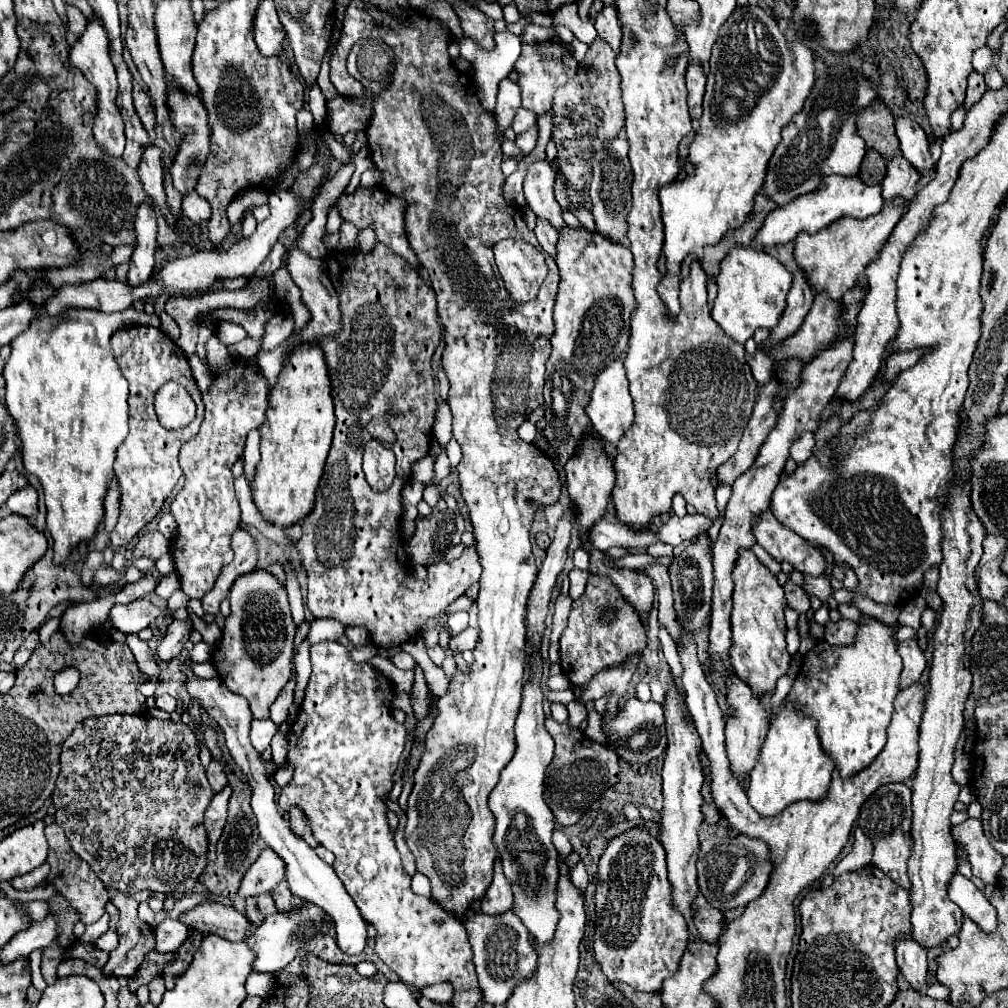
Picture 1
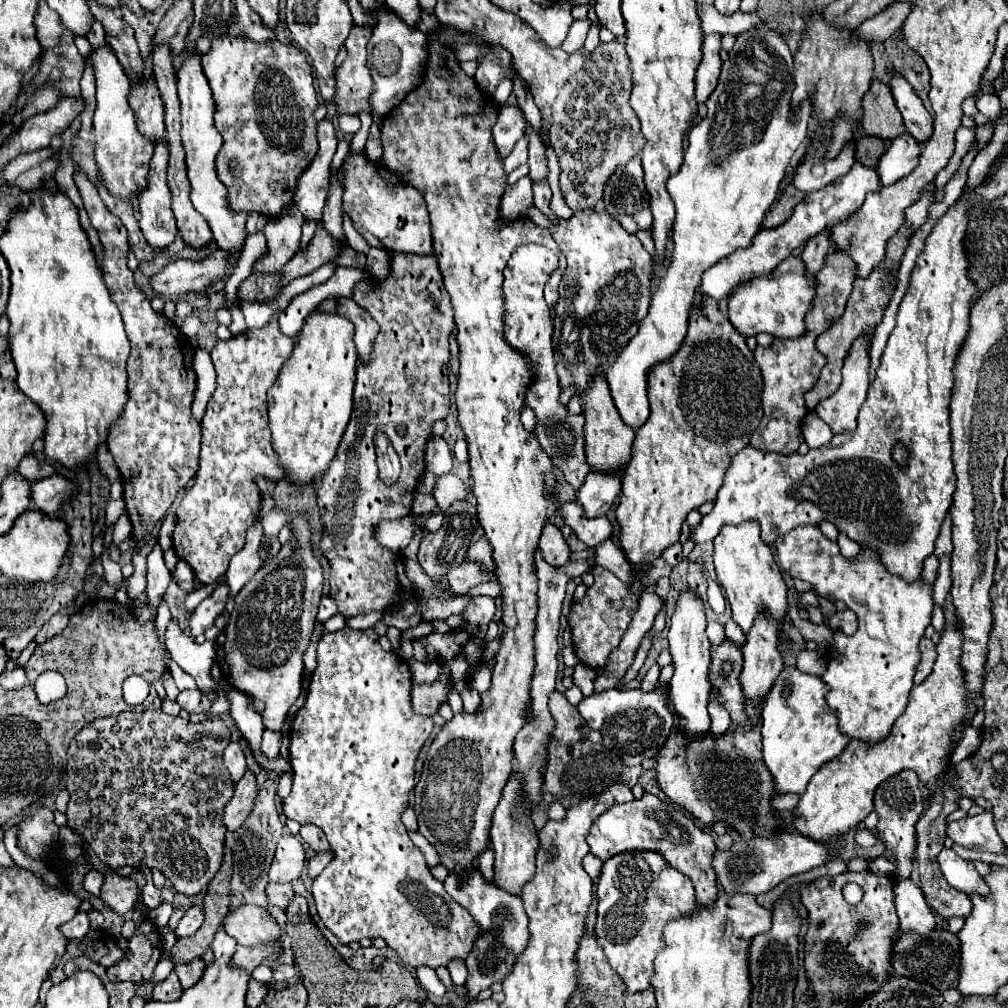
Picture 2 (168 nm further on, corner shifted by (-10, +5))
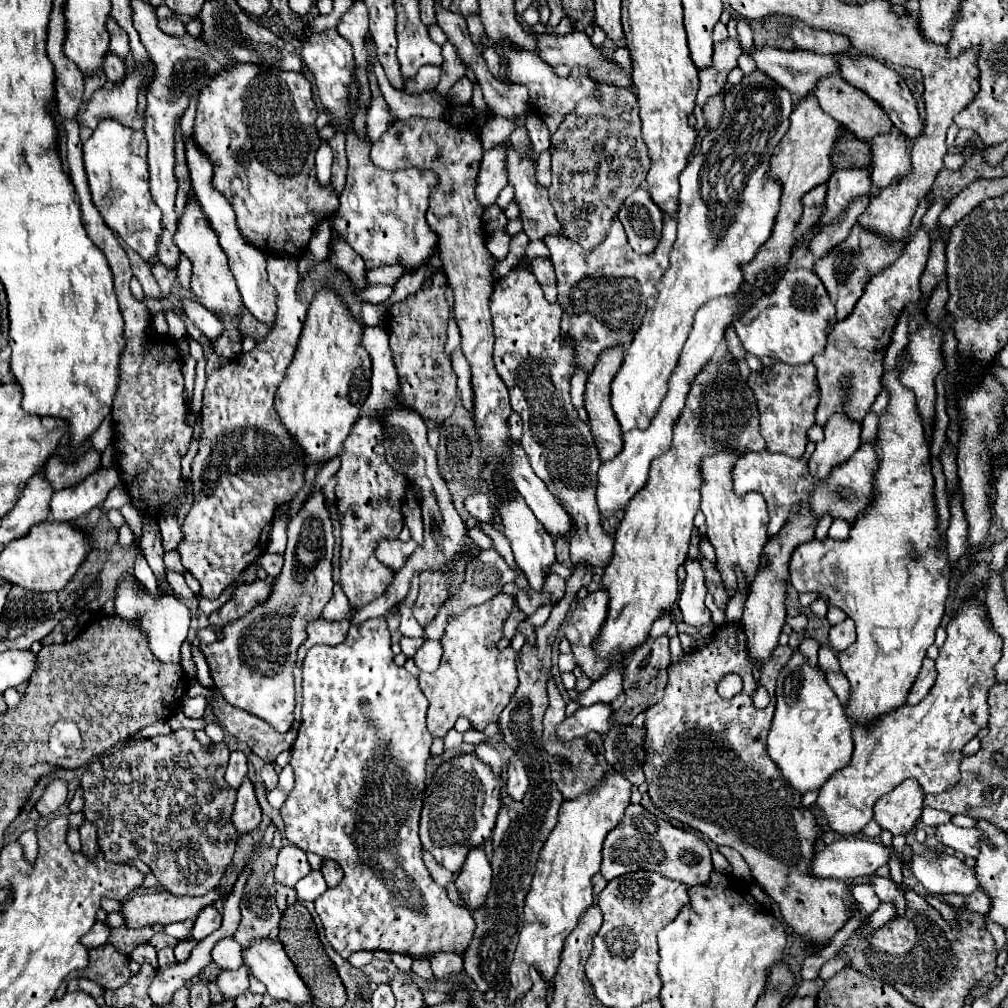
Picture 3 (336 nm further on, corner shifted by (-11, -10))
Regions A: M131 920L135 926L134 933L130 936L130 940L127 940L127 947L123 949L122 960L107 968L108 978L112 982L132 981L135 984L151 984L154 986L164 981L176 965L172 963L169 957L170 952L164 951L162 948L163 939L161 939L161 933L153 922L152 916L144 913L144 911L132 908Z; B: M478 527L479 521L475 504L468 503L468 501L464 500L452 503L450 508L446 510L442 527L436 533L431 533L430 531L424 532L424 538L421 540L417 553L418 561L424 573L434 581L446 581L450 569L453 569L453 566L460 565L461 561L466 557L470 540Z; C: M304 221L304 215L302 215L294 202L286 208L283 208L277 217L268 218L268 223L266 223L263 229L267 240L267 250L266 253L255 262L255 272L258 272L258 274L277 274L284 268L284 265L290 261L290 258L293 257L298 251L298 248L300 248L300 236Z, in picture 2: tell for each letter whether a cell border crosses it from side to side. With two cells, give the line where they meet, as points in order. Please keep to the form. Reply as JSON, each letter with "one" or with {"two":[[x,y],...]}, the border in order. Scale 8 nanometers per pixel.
{"A":{"two":[[163,950],[152,971],[150,983]]},"B":"one","C":"one"}

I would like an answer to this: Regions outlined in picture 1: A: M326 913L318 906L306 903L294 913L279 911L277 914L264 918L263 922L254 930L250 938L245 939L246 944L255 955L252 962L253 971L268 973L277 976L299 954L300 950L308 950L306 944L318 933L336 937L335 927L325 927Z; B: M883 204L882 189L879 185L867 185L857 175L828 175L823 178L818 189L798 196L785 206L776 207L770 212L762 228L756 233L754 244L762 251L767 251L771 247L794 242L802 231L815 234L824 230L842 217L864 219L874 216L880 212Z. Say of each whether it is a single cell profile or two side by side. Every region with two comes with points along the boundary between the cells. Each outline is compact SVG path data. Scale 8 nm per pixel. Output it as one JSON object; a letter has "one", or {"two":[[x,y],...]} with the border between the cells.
{"A":"one","B":"one"}

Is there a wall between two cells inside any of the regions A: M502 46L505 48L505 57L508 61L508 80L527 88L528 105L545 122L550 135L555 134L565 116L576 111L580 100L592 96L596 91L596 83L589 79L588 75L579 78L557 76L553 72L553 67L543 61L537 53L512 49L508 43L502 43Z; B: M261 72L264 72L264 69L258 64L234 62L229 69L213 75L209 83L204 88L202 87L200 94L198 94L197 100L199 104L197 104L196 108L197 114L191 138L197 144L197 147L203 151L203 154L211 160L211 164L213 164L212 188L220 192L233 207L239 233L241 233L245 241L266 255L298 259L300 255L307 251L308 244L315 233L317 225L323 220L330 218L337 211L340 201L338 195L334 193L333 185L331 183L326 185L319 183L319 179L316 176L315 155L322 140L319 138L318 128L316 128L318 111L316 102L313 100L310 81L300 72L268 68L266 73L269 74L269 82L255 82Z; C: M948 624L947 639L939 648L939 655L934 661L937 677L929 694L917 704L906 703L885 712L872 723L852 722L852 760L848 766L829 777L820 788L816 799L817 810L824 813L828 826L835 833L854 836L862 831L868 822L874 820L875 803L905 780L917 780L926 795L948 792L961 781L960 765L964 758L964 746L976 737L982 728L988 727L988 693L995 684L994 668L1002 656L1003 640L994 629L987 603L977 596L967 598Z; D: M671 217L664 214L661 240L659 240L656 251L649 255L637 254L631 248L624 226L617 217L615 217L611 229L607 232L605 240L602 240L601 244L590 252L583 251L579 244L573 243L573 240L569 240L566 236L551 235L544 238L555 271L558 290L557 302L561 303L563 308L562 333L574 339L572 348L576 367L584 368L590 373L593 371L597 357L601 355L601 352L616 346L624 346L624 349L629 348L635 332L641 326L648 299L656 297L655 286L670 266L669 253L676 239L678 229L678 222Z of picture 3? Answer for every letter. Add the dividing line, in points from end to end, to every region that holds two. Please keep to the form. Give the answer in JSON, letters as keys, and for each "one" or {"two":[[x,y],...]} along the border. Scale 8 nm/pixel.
{"A":"one","B":"one","C":"one","D":"one"}

